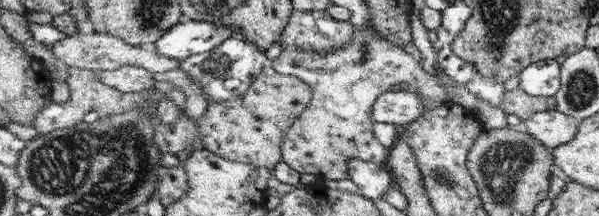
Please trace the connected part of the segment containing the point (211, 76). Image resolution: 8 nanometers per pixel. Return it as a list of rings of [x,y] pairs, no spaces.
[[[232,37],[221,42],[215,49],[182,59],[179,70],[188,73],[192,81],[204,89],[209,102],[220,103],[246,93],[264,67],[269,65],[265,52],[249,40]]]

